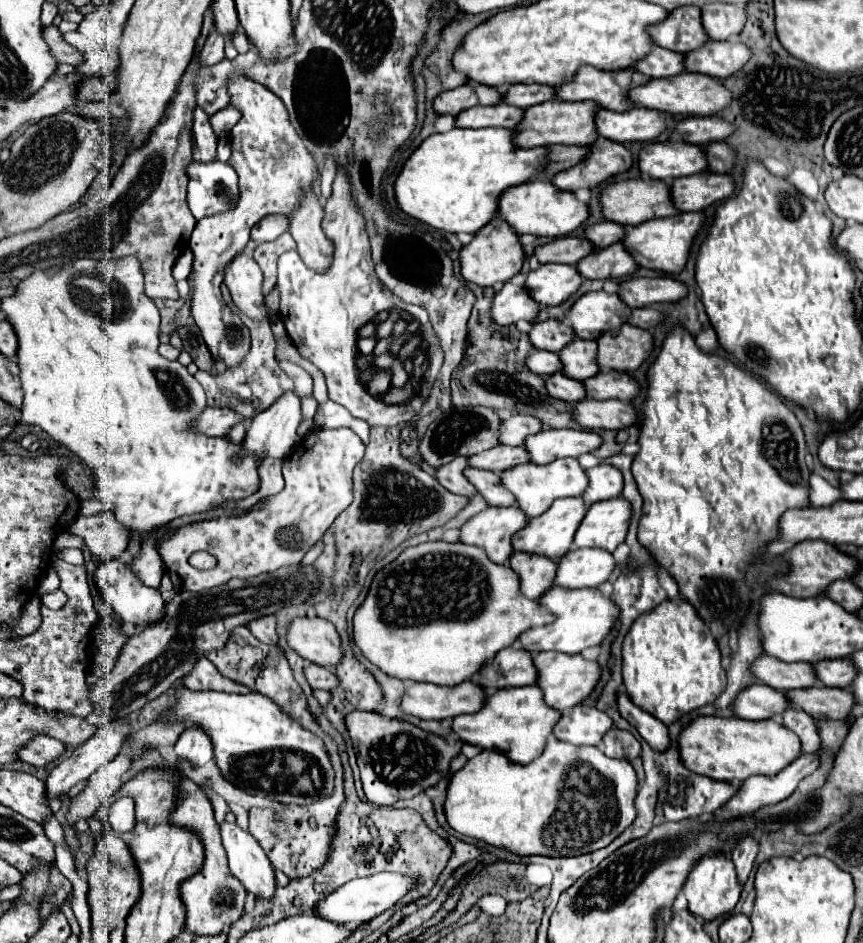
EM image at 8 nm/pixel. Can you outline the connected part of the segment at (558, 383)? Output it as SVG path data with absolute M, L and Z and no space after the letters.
M553 373L551 377L543 377L547 383L547 393L555 395L555 399L563 399L567 403L577 403L585 397L585 387L581 381L567 379L563 373Z

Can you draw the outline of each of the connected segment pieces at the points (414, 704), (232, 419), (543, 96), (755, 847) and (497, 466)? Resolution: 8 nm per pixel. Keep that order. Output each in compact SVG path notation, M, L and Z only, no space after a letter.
M463 681L453 687L433 683L407 683L401 711L419 719L449 719L461 713L475 713L483 707L485 691L475 681Z
M207 407L191 425L191 429L195 433L207 435L207 437L221 437L227 435L227 431L235 425L243 421L241 415L237 415L231 409L219 409L219 407Z
M533 83L533 85L515 85L515 87L509 87L501 95L501 101L507 103L507 105L513 105L513 107L527 109L531 105L549 101L553 97L555 97L555 89L551 85L537 85L537 83Z
M751 835L739 837L737 847L731 851L731 859L735 863L735 869L737 869L737 875L739 875L741 883L747 881L757 853L759 853L759 841L757 839L753 839Z
M497 445L493 449L483 451L481 455L471 455L467 461L469 461L471 467L501 473L505 469L511 469L511 467L519 465L519 463L527 463L529 461L529 455L527 455L527 451L523 447Z

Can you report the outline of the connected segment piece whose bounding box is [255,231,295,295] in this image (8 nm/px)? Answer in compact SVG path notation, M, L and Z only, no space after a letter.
M283 233L279 239L275 239L273 243L261 243L255 249L255 259L259 261L259 267L263 271L263 295L267 295L273 285L277 283L277 259L279 255L283 255L285 251L295 249L295 241L291 237L291 233Z

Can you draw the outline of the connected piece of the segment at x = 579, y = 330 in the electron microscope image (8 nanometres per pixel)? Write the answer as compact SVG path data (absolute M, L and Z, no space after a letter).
M591 291L581 295L565 313L565 323L571 325L579 339L597 339L609 329L619 329L631 309L619 299L617 293Z

